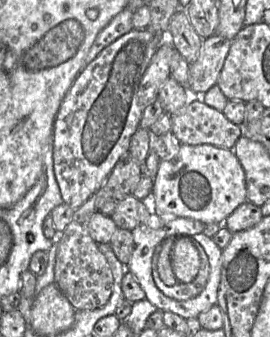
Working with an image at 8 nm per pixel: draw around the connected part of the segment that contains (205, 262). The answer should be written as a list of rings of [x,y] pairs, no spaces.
[[[194,239],[192,241],[193,245],[197,248],[200,256],[200,269],[197,277],[191,283],[179,283],[174,286],[166,286],[161,280],[158,273],[158,258],[160,253],[160,248],[155,249],[152,258],[152,277],[155,282],[156,287],[168,298],[185,301],[197,297],[206,287],[209,273],[210,264],[208,256],[202,245],[199,245]]]

